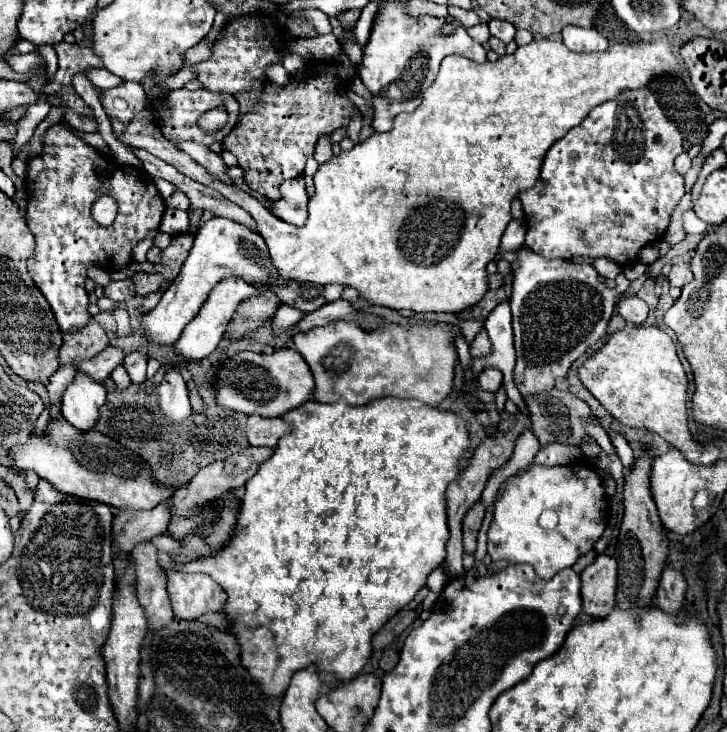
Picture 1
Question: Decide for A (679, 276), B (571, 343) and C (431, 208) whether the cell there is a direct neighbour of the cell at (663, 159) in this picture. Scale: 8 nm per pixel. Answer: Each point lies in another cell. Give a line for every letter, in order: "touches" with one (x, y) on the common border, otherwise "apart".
A: apart
B: touches (544, 256)
C: touches (571, 128)

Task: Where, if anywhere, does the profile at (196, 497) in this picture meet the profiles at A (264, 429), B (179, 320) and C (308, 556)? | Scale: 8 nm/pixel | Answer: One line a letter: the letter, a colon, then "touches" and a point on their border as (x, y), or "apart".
A: touches (262, 446)
B: apart
C: touches (258, 469)

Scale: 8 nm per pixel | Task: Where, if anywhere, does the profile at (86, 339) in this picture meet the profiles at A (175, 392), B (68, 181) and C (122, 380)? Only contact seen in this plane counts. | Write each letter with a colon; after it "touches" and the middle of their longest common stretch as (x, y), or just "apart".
A: apart
B: touches (78, 328)
C: apart

